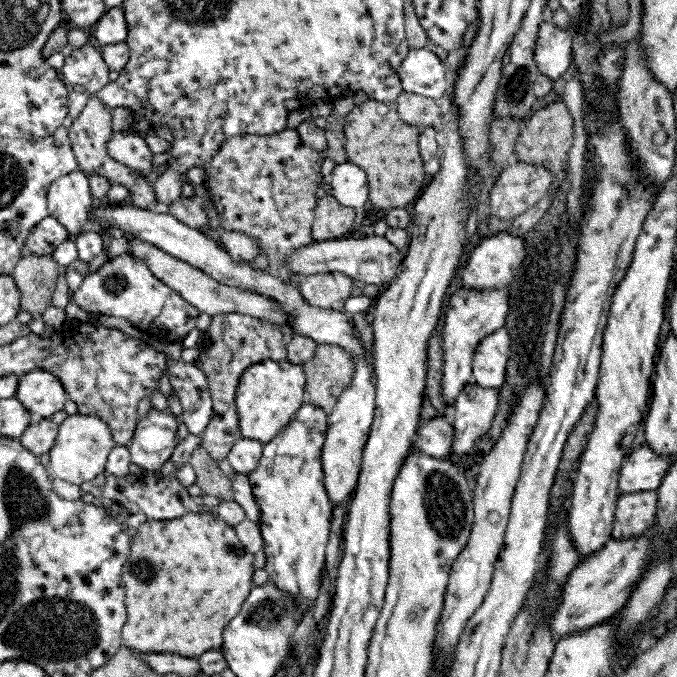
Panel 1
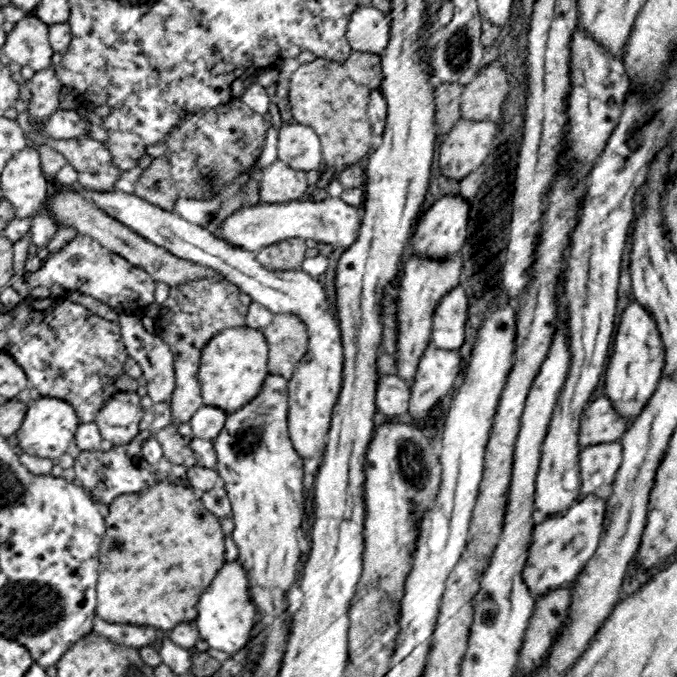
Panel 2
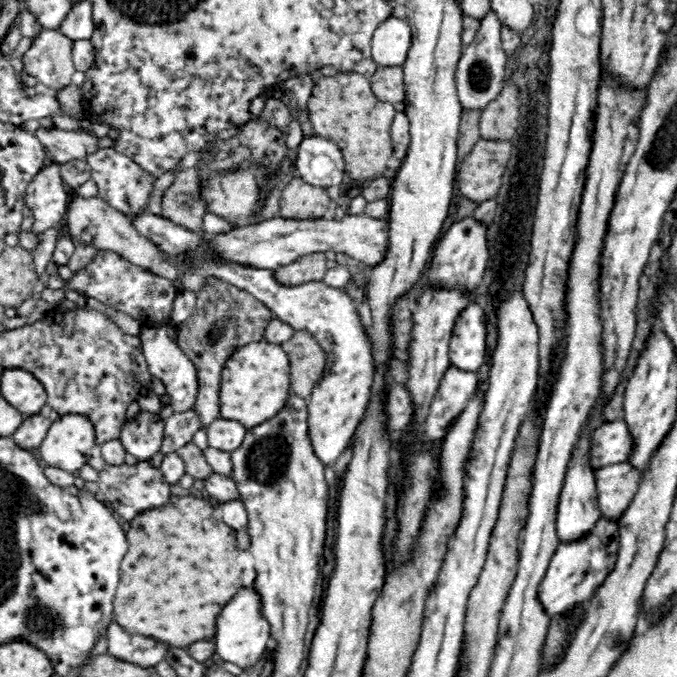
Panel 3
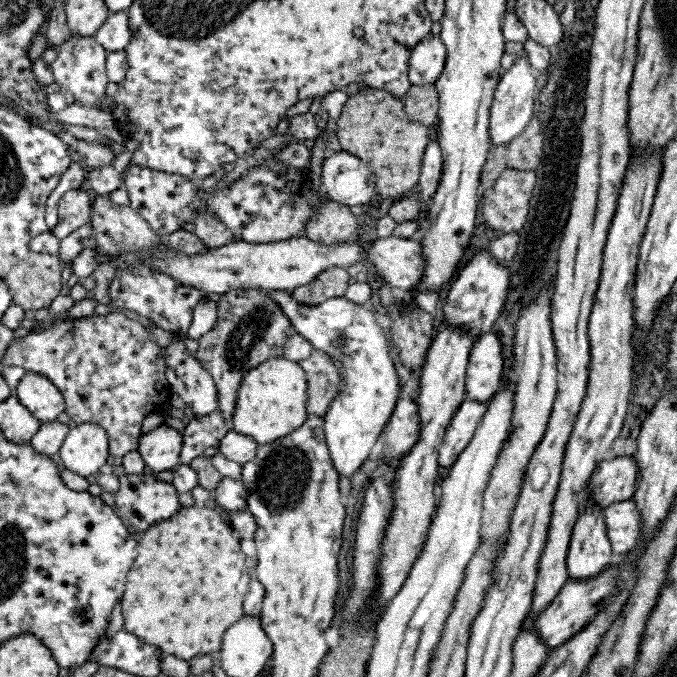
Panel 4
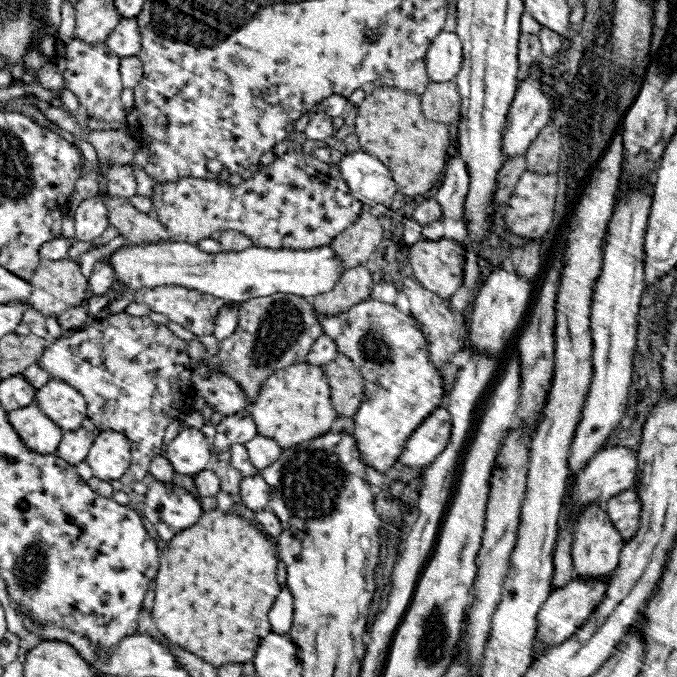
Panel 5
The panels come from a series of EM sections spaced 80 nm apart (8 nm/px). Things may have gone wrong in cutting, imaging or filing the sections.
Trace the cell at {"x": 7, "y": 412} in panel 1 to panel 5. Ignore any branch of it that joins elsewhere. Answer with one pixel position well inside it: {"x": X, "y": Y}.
{"x": 32, "y": 424}

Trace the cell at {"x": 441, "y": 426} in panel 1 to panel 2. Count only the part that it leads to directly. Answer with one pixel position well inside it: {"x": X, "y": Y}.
{"x": 392, "y": 396}

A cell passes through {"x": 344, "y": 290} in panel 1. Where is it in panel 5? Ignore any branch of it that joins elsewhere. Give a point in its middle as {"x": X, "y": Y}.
{"x": 355, "y": 284}

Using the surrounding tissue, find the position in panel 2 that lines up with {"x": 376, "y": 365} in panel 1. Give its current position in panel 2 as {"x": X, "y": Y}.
{"x": 336, "y": 328}

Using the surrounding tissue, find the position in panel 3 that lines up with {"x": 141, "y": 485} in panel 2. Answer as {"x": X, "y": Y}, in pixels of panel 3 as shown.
{"x": 161, "y": 501}

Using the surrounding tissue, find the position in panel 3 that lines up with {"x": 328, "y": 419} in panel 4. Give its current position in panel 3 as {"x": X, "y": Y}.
{"x": 311, "y": 400}

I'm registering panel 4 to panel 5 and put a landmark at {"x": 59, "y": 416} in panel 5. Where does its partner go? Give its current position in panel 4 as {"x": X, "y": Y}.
{"x": 38, "y": 409}

